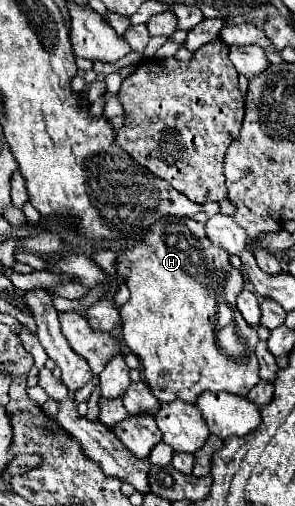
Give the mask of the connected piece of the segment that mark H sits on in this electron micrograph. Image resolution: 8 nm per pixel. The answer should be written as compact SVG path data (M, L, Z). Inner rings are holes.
M163 217L139 245L117 257L115 269L125 275L131 291L131 299L119 309L123 339L131 353L141 359L145 381L161 403L181 399L195 405L197 397L205 391L225 391L247 397L259 383L259 363L255 357L259 337L237 313L235 297L243 291L243 275L229 265L229 257L231 255L225 249L217 249L205 241L203 223L187 217ZM227 325L231 327L233 337L227 337Z

